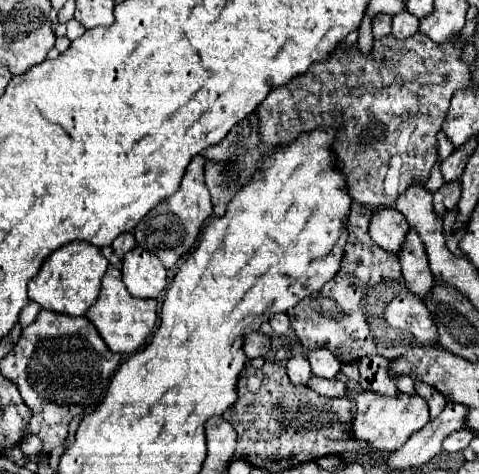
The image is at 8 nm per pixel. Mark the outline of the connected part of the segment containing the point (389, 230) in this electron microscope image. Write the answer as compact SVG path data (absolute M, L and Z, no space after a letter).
M394 208L374 210L374 220L370 220L370 236L382 250L400 254L408 230L410 226L406 224L406 218L398 210Z

